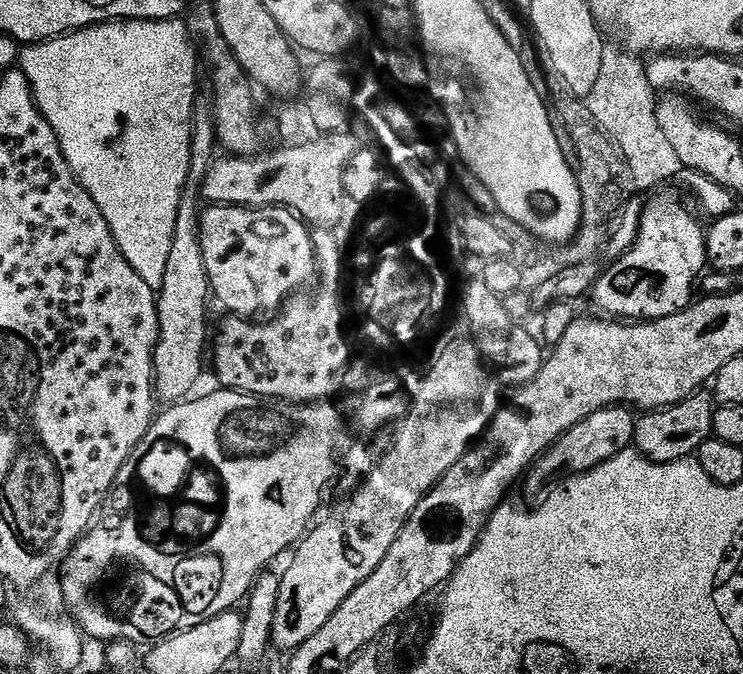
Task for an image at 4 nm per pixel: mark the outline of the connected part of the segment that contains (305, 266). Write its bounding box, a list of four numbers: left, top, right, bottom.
[200,206,317,318]

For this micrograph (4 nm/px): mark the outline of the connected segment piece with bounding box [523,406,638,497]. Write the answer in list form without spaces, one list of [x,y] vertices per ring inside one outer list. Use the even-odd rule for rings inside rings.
[[[628,406],[594,410],[594,414],[590,414],[590,418],[582,418],[582,422],[578,422],[578,426],[566,430],[566,434],[562,434],[557,438],[548,447],[548,451],[543,453],[540,459],[532,465],[526,479],[523,481],[523,484],[525,483],[525,494],[539,497],[545,491],[544,483],[552,479],[552,481],[555,481],[557,479],[555,476],[559,472],[564,472],[563,474],[589,472],[598,466],[602,466],[602,462],[629,451],[636,439],[637,419],[637,413]]]

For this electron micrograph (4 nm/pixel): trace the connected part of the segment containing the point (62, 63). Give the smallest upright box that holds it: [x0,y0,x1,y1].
[18,18,198,290]

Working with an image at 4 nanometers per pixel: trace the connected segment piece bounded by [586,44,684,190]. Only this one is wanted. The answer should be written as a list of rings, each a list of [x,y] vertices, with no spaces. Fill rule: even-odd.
[[[608,44],[604,47],[601,73],[598,74],[594,90],[587,97],[586,107],[627,158],[637,189],[644,190],[676,175],[679,177],[684,167],[658,124],[658,100],[655,89],[650,86],[645,63],[625,49],[614,46]]]

